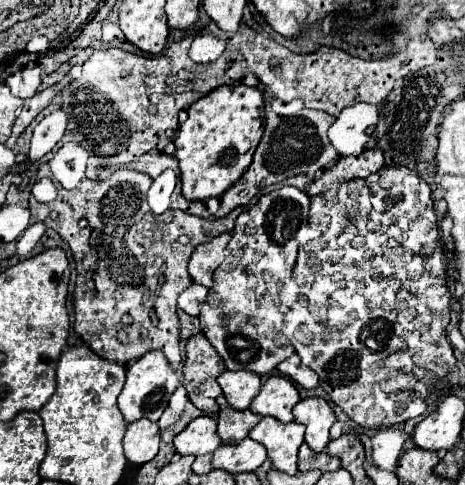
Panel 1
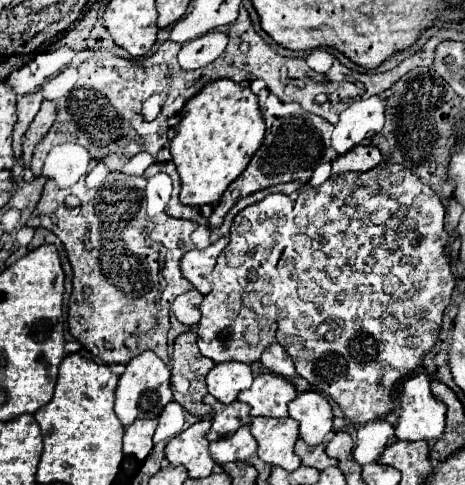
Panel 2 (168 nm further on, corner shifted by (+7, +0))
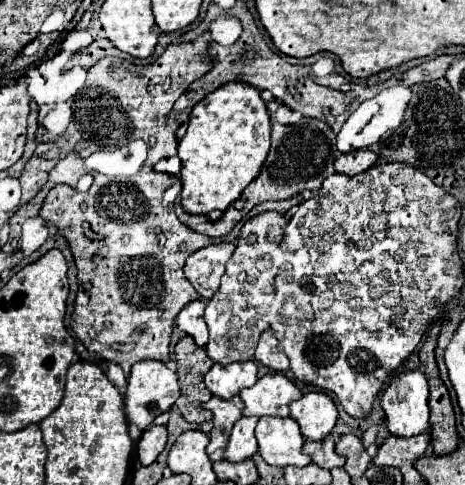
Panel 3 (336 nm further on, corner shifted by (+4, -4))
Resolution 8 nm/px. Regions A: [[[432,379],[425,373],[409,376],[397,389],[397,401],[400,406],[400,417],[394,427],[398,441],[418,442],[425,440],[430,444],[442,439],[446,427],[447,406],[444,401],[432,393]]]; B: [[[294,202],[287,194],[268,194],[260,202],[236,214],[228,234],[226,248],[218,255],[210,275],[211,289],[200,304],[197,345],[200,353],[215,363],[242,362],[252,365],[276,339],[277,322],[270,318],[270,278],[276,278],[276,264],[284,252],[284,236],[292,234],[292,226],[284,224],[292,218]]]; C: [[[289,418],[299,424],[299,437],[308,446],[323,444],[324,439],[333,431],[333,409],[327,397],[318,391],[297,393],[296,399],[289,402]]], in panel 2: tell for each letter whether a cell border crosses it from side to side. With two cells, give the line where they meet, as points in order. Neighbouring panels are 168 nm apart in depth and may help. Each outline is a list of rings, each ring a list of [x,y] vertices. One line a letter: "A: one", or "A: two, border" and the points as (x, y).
A: one
B: one
C: one

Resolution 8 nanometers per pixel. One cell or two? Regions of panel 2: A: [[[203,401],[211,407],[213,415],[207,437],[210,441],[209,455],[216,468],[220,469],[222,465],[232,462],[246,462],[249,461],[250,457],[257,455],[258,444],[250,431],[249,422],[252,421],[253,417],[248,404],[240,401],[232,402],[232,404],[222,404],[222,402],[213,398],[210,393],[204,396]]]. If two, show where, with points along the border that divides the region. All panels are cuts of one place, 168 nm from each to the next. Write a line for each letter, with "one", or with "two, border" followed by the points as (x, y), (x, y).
A: two, border (248, 425), (244, 424), (230, 435), (210, 441)

